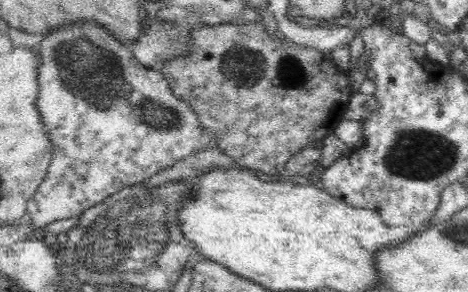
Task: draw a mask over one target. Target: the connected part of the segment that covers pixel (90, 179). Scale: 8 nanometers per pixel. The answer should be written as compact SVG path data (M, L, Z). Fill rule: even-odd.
M69 24L45 34L39 56L43 60L39 68L39 112L53 143L47 178L27 202L27 220L39 228L55 220L75 218L123 187L153 178L159 170L175 166L197 150L218 145L216 135L201 127L191 105L175 96L164 75L131 58L131 50L101 25Z

